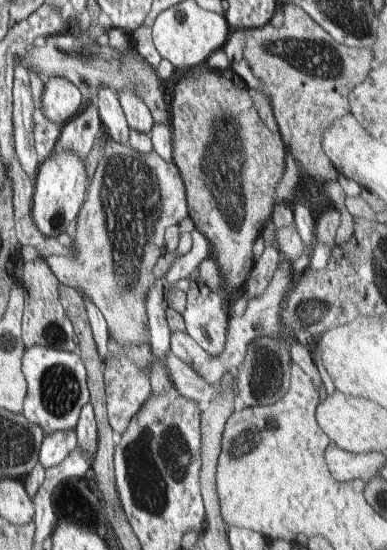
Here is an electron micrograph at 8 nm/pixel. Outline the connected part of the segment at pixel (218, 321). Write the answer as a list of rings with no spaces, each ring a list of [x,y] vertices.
[[[198,267],[188,277],[185,277],[191,283],[191,288],[186,293],[186,310],[181,314],[185,320],[185,326],[187,327],[187,334],[207,353],[211,355],[219,355],[224,351],[228,315],[225,309],[223,309],[223,298],[214,293],[204,284],[204,281],[200,279],[200,273]]]

